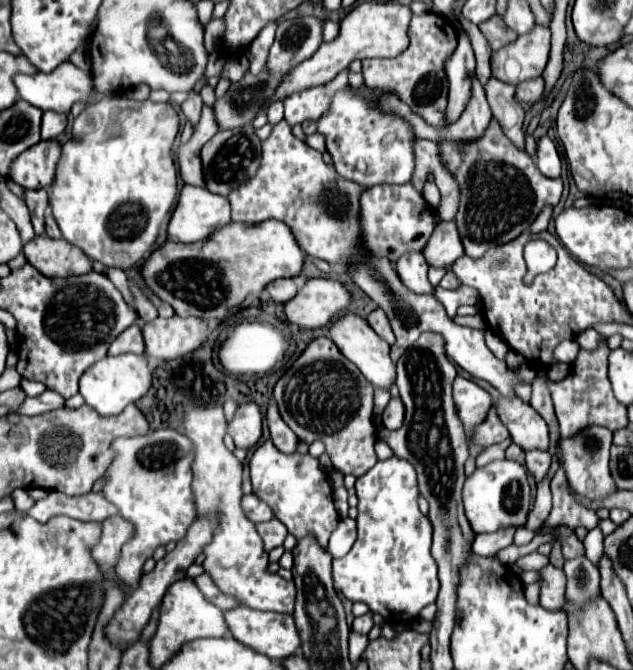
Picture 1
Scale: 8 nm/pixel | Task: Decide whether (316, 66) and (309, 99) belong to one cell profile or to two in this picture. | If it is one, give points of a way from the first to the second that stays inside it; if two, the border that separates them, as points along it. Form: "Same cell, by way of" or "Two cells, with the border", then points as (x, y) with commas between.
Two cells, with the border (282, 100), (292, 96), (292, 94), (296, 94), (296, 92), (304, 91), (306, 88), (312, 89), (313, 87), (323, 86), (334, 80), (344, 70)

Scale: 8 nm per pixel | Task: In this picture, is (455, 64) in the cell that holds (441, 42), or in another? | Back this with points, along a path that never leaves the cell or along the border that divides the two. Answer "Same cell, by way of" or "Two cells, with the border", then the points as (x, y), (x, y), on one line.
Two cells, with the border (445, 125), (444, 112), (445, 107), (447, 106), (449, 84), (444, 70), (444, 62), (445, 59), (457, 48), (459, 35)

